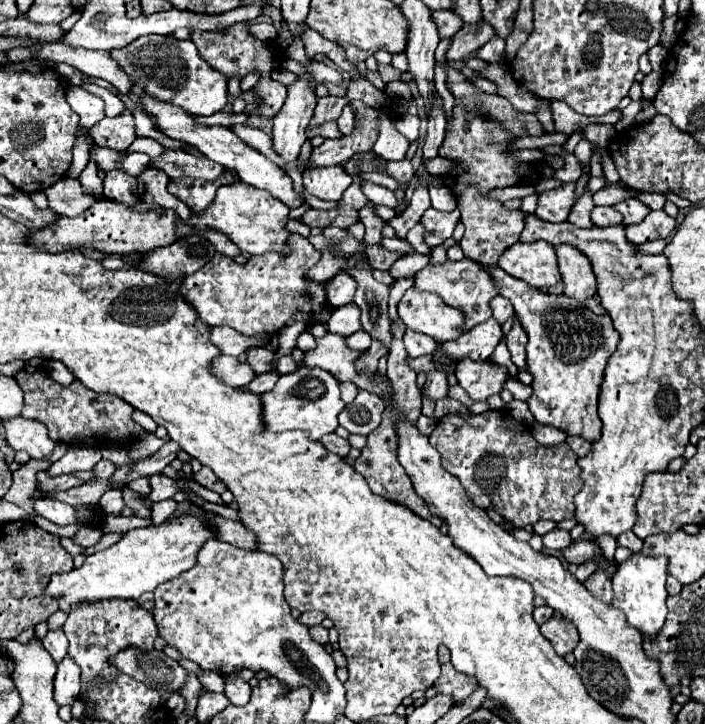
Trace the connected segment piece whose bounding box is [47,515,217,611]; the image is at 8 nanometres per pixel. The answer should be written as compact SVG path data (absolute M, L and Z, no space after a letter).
M181 515L161 525L131 529L119 543L89 555L79 569L53 575L51 583L47 585L47 593L59 601L61 611L71 611L83 601L101 601L111 597L139 599L143 593L155 591L159 583L165 583L167 579L173 579L195 567L197 553L209 539L215 537L217 535L209 523L197 515Z

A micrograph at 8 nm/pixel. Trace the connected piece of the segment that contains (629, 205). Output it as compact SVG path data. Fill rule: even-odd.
M629 199L629 201L617 203L615 209L623 215L623 225L641 223L641 219L645 219L645 215L649 213L649 209L639 199Z

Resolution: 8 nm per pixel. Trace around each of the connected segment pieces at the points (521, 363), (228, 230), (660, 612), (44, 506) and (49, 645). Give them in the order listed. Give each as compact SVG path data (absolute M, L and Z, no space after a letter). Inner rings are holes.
M515 317L515 325L513 329L507 333L505 337L507 349L511 353L511 361L517 365L517 369L527 369L527 361L525 361L525 343L527 343L527 335L519 323L519 319Z
M239 183L235 187L219 187L217 197L213 205L203 211L201 215L193 215L189 223L177 221L177 237L185 237L193 233L193 227L197 229L217 229L231 237L231 241L249 255L261 255L267 251L277 251L281 255L289 255L291 249L287 245L289 231L285 229L289 221L289 207L283 203L277 203L267 191L249 187L247 183Z
M633 553L627 561L619 563L615 575L613 575L613 607L621 609L627 615L627 623L631 627L637 627L643 635L657 635L657 631L663 627L667 617L667 565L669 559L665 555L643 555Z
M39 499L39 501L35 501L33 509L35 509L35 515L45 517L51 523L57 523L57 525L71 525L71 523L75 523L75 511L67 503L53 501L53 499Z
M63 629L49 631L49 633L43 637L43 647L45 647L45 649L49 651L49 655L59 663L59 661L67 655L67 639L65 639Z

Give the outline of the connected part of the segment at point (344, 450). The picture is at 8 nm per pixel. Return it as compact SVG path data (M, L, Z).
M335 433L321 437L321 443L323 443L323 447L325 447L325 449L329 449L331 453L335 453L335 455L341 455L341 457L347 457L347 453L349 453L349 449L351 449L349 441L347 441L347 439L341 439L341 437L337 437Z

